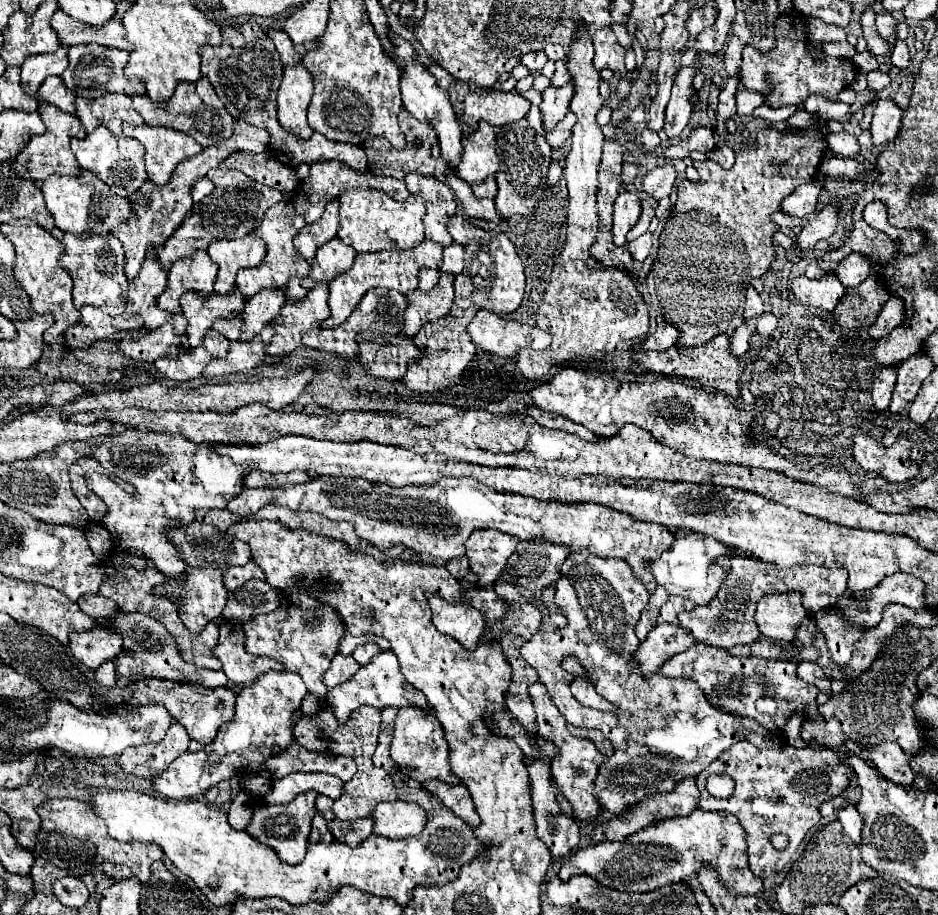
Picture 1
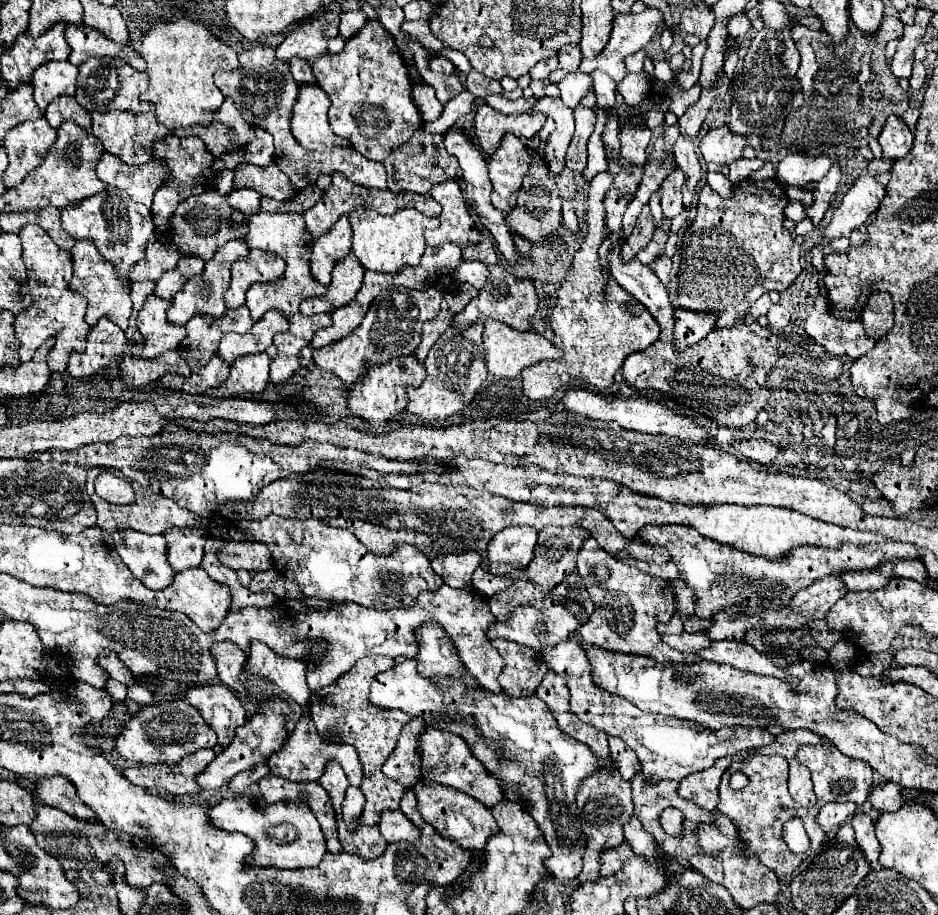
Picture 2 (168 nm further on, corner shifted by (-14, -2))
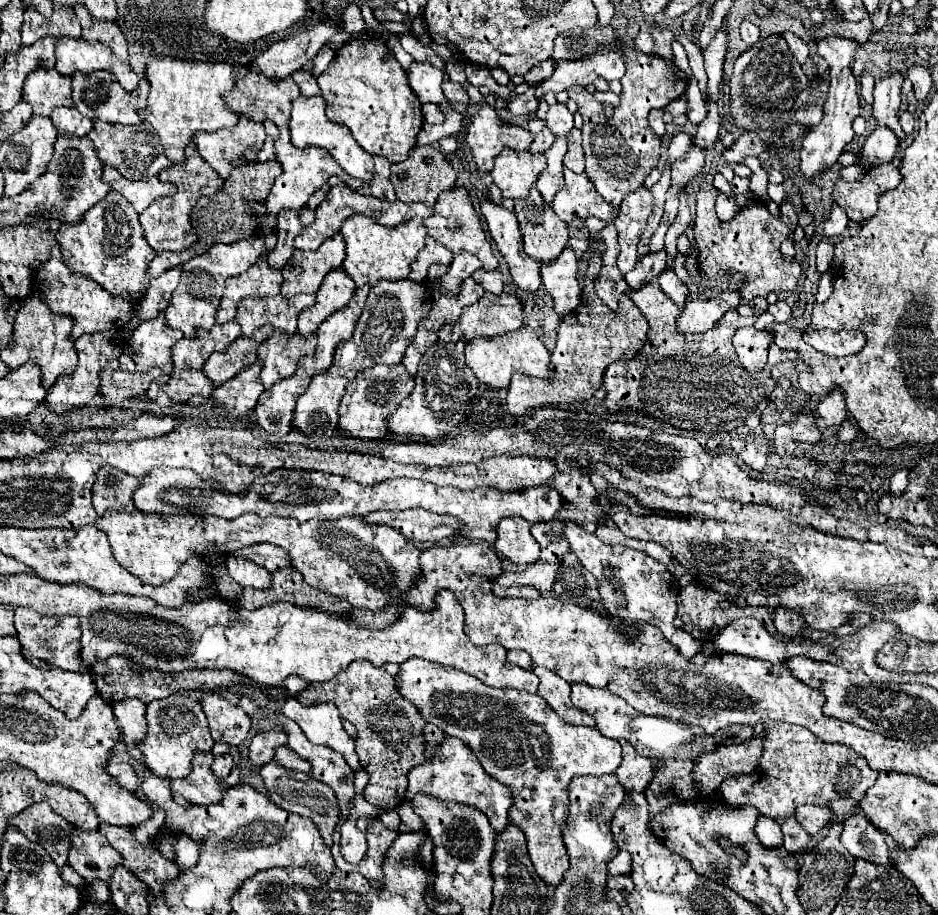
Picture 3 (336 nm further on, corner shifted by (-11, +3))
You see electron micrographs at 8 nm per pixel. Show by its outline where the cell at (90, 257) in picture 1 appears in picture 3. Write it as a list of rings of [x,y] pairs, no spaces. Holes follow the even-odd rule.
[[[55,244],[51,248],[51,258],[43,264],[43,268],[39,268],[37,284],[39,284],[41,292],[43,292],[41,296],[47,300],[51,310],[55,310],[55,314],[69,314],[69,316],[73,316],[75,324],[73,324],[71,340],[77,340],[81,334],[123,328],[129,322],[131,314],[133,314],[133,308],[131,308],[131,304],[125,298],[113,296],[113,294],[105,292],[103,286],[99,286],[97,282],[89,280],[83,274],[75,276],[75,272],[71,272],[69,266],[65,264],[63,250],[61,250],[59,244]]]

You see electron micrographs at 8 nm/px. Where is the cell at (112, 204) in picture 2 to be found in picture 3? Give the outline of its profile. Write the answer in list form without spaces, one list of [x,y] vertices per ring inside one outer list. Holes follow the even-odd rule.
[[[111,190],[99,204],[95,204],[95,208],[87,210],[77,224],[61,222],[57,242],[63,248],[67,266],[73,272],[95,280],[107,292],[119,294],[127,302],[137,302],[139,294],[149,288],[145,270],[147,264],[155,258],[155,250],[147,244],[139,224],[139,214],[123,194]]]

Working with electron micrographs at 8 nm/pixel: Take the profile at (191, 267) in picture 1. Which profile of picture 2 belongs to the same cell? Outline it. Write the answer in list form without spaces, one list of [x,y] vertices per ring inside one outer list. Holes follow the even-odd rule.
[[[228,241],[224,247],[220,247],[210,261],[206,261],[204,271],[190,281],[176,293],[172,305],[168,307],[168,321],[174,325],[186,325],[194,315],[210,315],[210,317],[222,317],[226,313],[224,305],[224,291],[230,285],[230,267],[236,259],[246,257],[250,253],[250,247],[246,241]]]

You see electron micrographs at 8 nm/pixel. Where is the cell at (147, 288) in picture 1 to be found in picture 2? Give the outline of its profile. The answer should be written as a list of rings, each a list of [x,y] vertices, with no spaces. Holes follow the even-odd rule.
[[[150,295],[146,305],[138,313],[138,331],[144,337],[142,359],[154,359],[164,351],[174,351],[186,337],[186,329],[170,323],[166,319],[166,309],[170,303]]]

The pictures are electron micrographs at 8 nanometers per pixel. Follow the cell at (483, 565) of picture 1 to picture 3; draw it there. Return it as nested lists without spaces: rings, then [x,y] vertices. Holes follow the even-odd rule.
[[[503,518],[497,526],[495,550],[513,564],[533,564],[539,560],[541,548],[529,528],[531,524],[523,518]]]

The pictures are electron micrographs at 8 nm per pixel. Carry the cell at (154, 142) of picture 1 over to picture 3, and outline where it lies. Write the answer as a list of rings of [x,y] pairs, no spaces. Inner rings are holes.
[[[187,144],[185,148],[185,160],[181,164],[173,164],[167,170],[163,170],[159,174],[161,180],[173,182],[177,184],[177,194],[175,196],[163,196],[157,198],[155,202],[151,202],[145,209],[145,212],[139,216],[139,222],[145,230],[145,238],[147,242],[153,246],[155,252],[163,252],[163,250],[185,250],[191,248],[191,244],[197,240],[191,222],[189,222],[189,212],[195,206],[199,196],[209,196],[213,192],[220,190],[224,184],[224,179],[217,174],[201,156],[199,150],[195,148],[195,144]]]

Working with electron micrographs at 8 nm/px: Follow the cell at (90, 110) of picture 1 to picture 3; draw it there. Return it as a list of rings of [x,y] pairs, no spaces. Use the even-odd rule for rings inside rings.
[[[93,120],[93,128],[87,136],[93,140],[101,162],[117,168],[129,180],[151,178],[157,176],[163,168],[171,166],[171,160],[163,152],[161,140],[153,134],[147,122],[143,122],[141,126],[125,126],[125,124],[109,124],[103,120]]]

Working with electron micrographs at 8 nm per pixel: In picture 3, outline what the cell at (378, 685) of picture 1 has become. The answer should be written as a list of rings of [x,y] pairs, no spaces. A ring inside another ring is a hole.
[[[409,658],[407,662],[403,662],[399,674],[395,676],[395,686],[405,700],[413,702],[419,708],[425,722],[435,724],[447,736],[461,738],[475,752],[485,772],[511,790],[515,802],[509,808],[509,820],[525,832],[529,858],[539,878],[549,886],[557,886],[563,880],[563,874],[569,870],[569,856],[565,852],[561,832],[567,822],[569,808],[567,786],[571,784],[573,776],[601,776],[615,772],[621,764],[621,744],[599,734],[595,728],[571,726],[563,722],[545,702],[545,698],[537,694],[521,690],[495,690],[485,686],[481,680],[475,680],[475,676],[467,672],[431,664],[423,658]]]

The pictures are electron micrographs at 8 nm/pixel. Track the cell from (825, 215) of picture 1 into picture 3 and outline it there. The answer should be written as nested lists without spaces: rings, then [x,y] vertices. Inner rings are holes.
[[[879,164],[855,182],[837,180],[833,202],[845,210],[851,222],[865,222],[877,212],[877,198],[897,188],[899,182],[901,176],[895,164]]]

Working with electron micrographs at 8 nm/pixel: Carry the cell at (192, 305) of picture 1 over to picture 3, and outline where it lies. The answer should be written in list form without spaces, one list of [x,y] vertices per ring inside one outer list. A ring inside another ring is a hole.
[[[235,320],[227,324],[215,324],[211,330],[199,330],[193,338],[181,338],[173,348],[173,366],[183,368],[203,368],[205,360],[215,350],[225,350],[237,336],[241,328]]]

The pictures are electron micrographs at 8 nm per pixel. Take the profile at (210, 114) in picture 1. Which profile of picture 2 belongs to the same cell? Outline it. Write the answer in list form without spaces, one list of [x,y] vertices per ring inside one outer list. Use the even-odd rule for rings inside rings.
[[[228,99],[218,109],[210,127],[194,125],[188,129],[190,135],[200,135],[206,149],[218,159],[222,153],[236,153],[254,139],[254,129],[242,119],[234,103]]]

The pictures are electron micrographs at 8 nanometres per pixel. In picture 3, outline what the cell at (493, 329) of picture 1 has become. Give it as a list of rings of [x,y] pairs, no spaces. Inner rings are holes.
[[[523,326],[515,332],[507,332],[503,336],[473,338],[465,346],[465,360],[471,366],[471,370],[475,372],[475,376],[491,388],[507,388],[513,372],[523,372],[523,374],[539,376],[539,378],[547,378],[549,372],[551,372],[549,370],[549,366],[551,366],[549,350],[539,340],[535,330],[529,328],[529,326]]]

